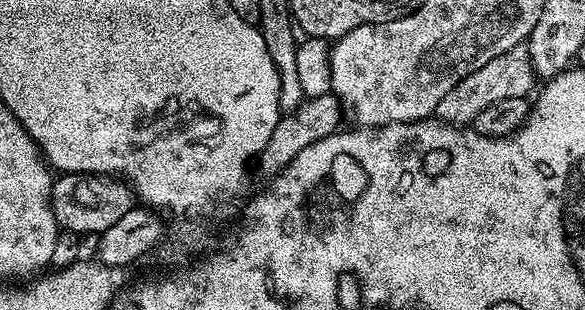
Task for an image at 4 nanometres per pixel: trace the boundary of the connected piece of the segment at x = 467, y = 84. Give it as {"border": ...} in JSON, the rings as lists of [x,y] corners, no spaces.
{"border":[[[519,46],[500,54],[500,58],[492,58],[492,62],[480,66],[480,70],[472,70],[468,78],[464,78],[455,88],[448,90],[448,94],[444,94],[440,106],[436,106],[434,116],[446,124],[470,126],[480,110],[488,110],[488,106],[496,106],[504,102],[504,98],[529,97],[535,91],[534,83],[536,77],[530,53],[525,47]]]}

